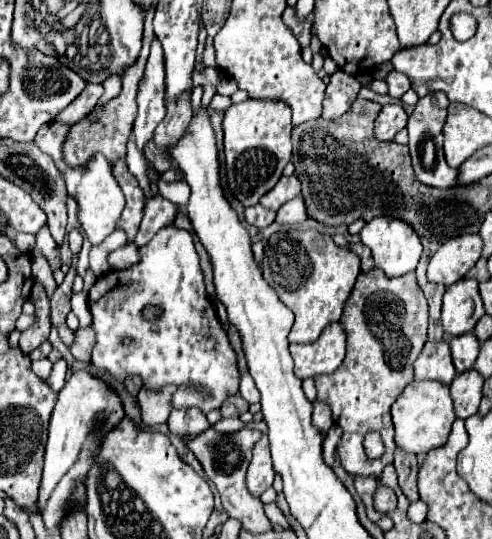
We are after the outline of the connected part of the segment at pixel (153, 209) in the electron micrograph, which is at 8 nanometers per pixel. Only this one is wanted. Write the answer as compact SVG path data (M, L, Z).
M150 166L150 182L152 182L154 198L146 200L142 226L140 226L140 230L138 230L138 234L136 234L136 240L134 240L136 246L146 246L158 230L162 230L164 226L170 226L170 224L174 222L176 212L178 212L178 206L176 206L176 204L168 202L166 198L162 198L162 196L158 194L156 180L158 180L158 174L156 174L156 170Z

